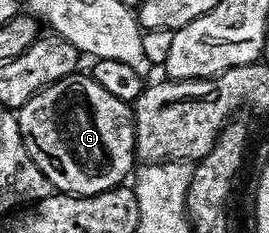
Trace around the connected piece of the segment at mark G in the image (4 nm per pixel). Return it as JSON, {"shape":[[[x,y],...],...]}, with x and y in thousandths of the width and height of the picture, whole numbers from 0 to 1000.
{"shape":[[[271,318],[197,361],[175,361],[67,468],[59,519],[82,575],[82,609],[126,678],[141,730],[171,747],[197,811],[223,833],[346,841],[413,807],[450,803],[480,768],[509,700],[502,644],[502,506],[494,451],[424,421],[409,386],[379,386],[335,318]]]}

